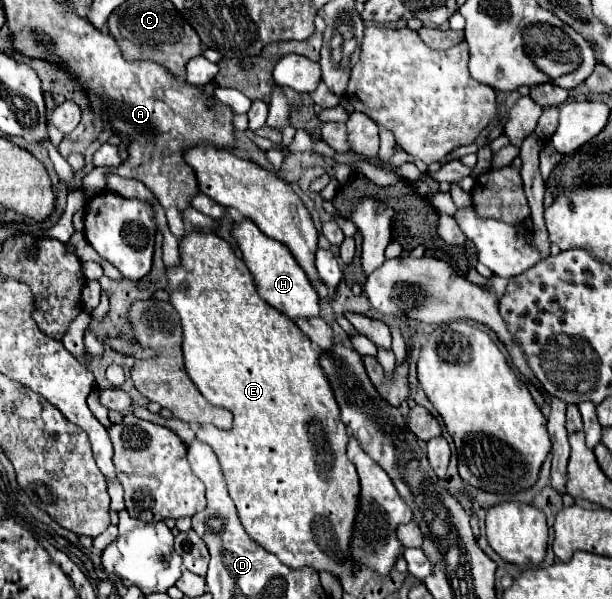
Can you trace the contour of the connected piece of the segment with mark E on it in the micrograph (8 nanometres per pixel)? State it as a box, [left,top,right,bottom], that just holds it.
[168,231,360,577]

